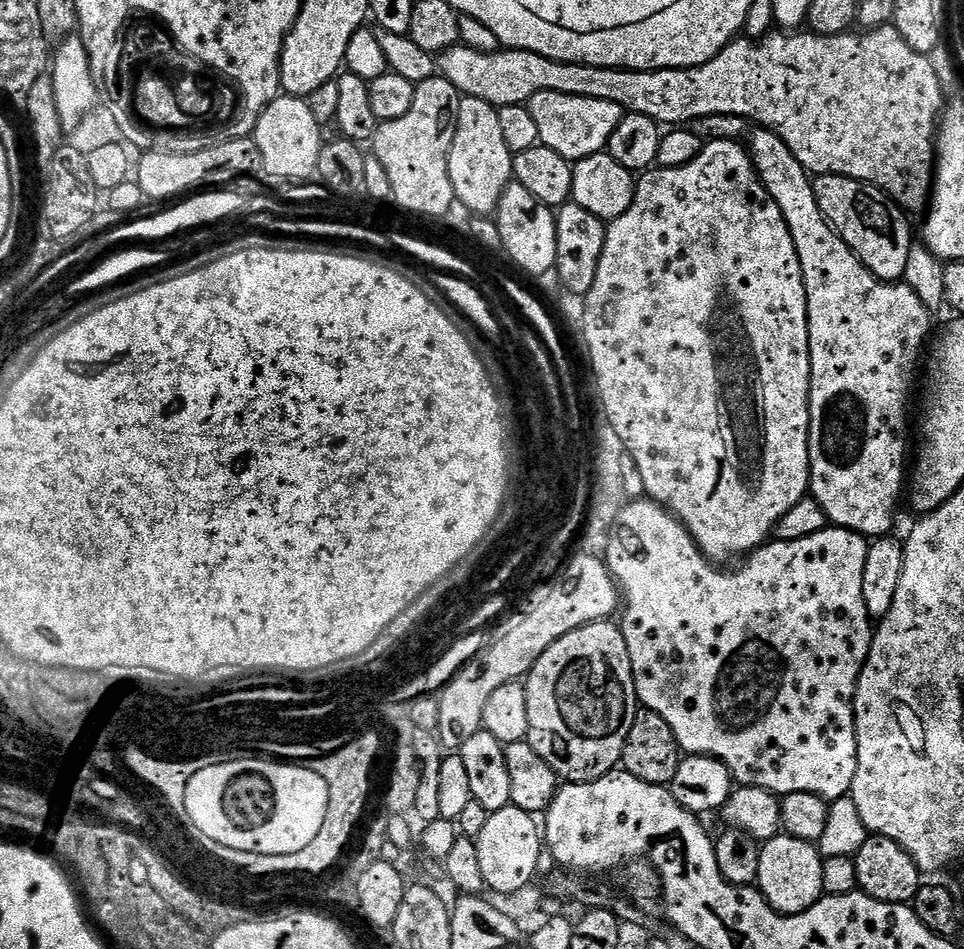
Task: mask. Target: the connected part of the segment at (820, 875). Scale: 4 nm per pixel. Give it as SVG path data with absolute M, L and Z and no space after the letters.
M781 834L772 840L763 841L755 879L758 889L770 906L786 916L797 916L814 906L821 896L825 895L824 860L816 864L817 856L812 856L817 845L812 843L808 848L804 848L807 841L796 844L797 840L798 838L793 836Z

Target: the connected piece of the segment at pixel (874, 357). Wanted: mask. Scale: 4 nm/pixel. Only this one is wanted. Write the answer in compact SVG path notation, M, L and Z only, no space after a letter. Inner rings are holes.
M769 197L766 203L774 209L780 207L783 212L791 232L788 241L795 245L806 290L807 330L804 337L808 339L811 377L805 381L804 401L810 410L808 474L811 499L822 506L835 527L859 532L865 538L887 537L896 520L900 495L906 492L910 452L908 456L908 440L903 432L908 428L908 399L912 396L916 363L920 360L920 351L923 348L925 351L929 339L928 327L933 317L930 312L920 312L923 302L916 304L916 300L912 300L916 292L912 288L906 292L905 284L886 283L882 288L881 280L872 284L876 276L833 231L820 207L816 209L816 220L812 220L812 224L808 224L808 220L800 224L800 220L796 220L796 212L788 212L788 200L779 204ZM828 324L836 328L836 336L832 336L832 340L838 344L832 344L832 352L828 352Z

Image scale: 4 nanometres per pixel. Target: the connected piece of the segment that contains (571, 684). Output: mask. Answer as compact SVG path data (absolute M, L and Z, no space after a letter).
M596 621L578 627L558 642L551 644L540 657L532 671L523 681L527 704L527 741L510 745L513 748L527 748L536 754L562 780L589 781L604 777L615 769L621 760L617 753L623 753L620 741L626 741L629 730L638 715L636 684L633 682L632 663L623 631L611 621Z

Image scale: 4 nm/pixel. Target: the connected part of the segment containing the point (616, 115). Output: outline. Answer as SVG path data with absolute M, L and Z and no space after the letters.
M540 91L531 97L526 107L538 127L539 143L569 162L584 160L603 151L610 134L624 115L623 109L616 103L606 102L604 99L582 98L580 95L564 95L556 91Z

